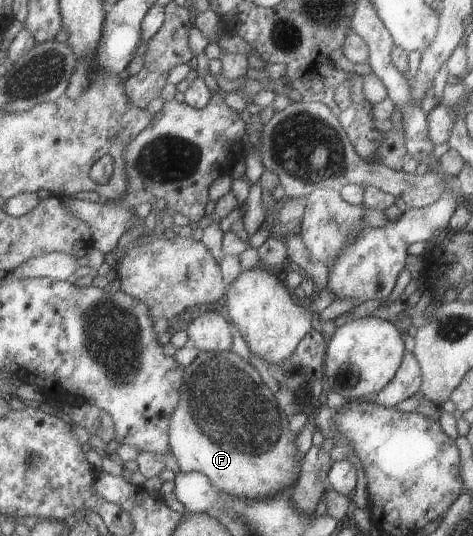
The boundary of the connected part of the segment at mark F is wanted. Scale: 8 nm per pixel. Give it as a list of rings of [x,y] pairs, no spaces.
[[[200,351],[186,368],[180,402],[170,418],[168,443],[179,470],[197,471],[227,496],[240,499],[268,499],[289,489],[300,473],[300,456],[288,416],[281,412],[273,393],[261,382],[257,370],[232,351]]]

